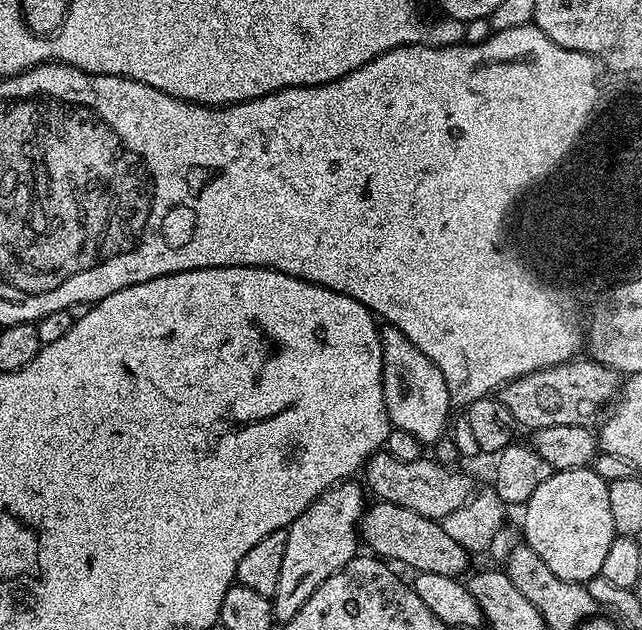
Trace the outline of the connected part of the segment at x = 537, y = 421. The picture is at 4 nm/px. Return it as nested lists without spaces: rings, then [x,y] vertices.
[[[591,358],[577,359],[552,368],[540,368],[525,376],[517,376],[499,389],[498,398],[514,414],[521,429],[535,430],[546,426],[587,425],[604,407],[617,399],[622,387],[621,373]]]

